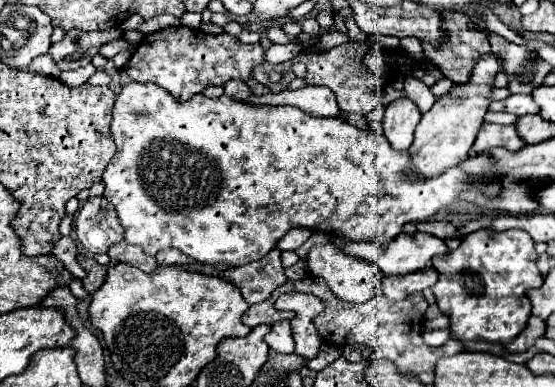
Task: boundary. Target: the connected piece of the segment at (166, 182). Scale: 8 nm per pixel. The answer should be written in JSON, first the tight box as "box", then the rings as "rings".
{"box":[103,83,505,267],"rings":[[[155,83],[123,85],[113,107],[111,135],[117,153],[105,169],[103,195],[119,215],[125,241],[139,245],[149,257],[161,249],[179,249],[199,263],[241,267],[263,259],[295,227],[389,245],[405,223],[429,221],[465,191],[475,189],[489,199],[499,199],[505,191],[501,173],[471,177],[461,167],[449,167],[441,179],[407,175],[409,151],[393,151],[385,135],[357,129],[341,117],[311,117],[289,105],[253,105],[227,95],[209,99],[197,93],[181,103]]]}

